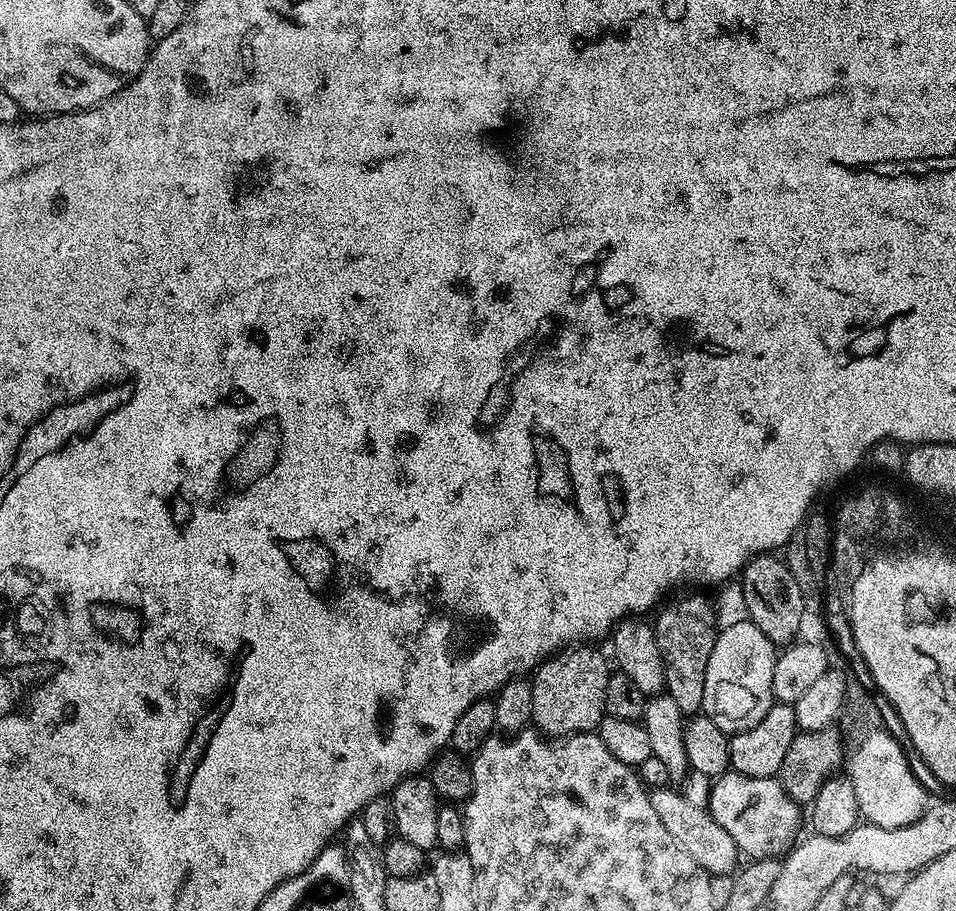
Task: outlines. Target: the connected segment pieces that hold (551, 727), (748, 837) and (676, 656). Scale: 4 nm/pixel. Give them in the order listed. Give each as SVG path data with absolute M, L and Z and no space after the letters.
M576 642L549 656L531 673L534 690L531 723L545 736L563 738L599 729L606 715L606 682L610 675L610 660L605 653L604 656L591 643Z
M734 771L723 772L711 781L706 807L709 814L734 838L741 853L752 860L767 860L789 851L797 843L800 832L801 805L786 794L776 776L750 778Z
M684 596L681 600L671 600L667 601L668 608L655 613L657 616L654 619L658 650L664 663L664 687L666 695L674 698L678 710L696 714L704 706L706 662L710 662L710 650L714 650L718 631L716 604L704 596Z

